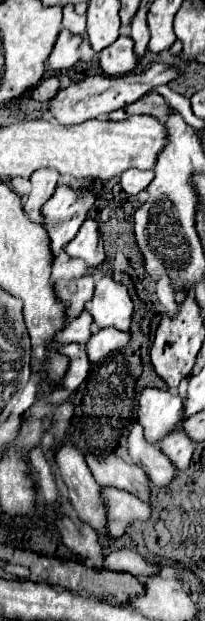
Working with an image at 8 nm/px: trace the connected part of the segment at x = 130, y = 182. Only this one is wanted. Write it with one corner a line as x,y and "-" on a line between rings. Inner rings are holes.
130,168
120,176
120,186
126,194
138,194
140,190
144,190
152,182
152,178
154,178
152,170

